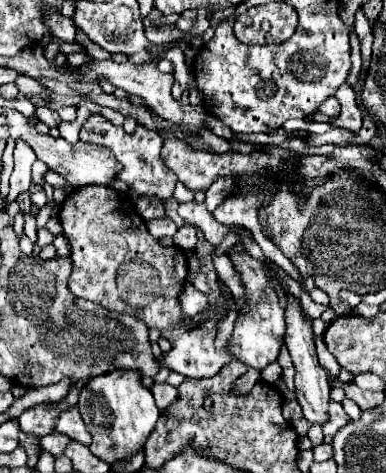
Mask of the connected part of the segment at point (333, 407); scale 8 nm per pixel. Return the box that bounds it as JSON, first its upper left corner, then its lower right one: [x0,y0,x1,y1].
[322,402,350,436]

